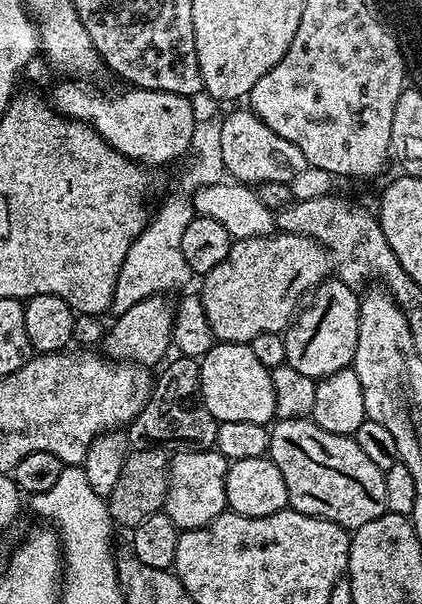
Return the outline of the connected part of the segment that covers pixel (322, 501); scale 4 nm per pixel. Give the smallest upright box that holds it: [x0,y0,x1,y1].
[268,416,387,531]

